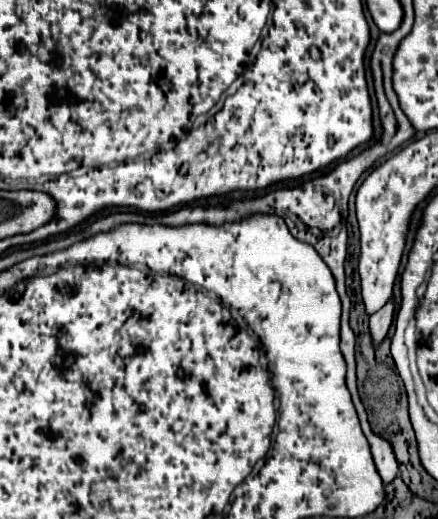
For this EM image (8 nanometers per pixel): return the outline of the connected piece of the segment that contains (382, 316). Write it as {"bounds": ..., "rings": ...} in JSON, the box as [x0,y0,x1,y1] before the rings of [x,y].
{"bounds":[368,301,394,347],"rings":[[[388,301],[388,305],[384,305],[378,313],[374,313],[370,317],[368,329],[370,329],[370,337],[374,341],[374,347],[378,347],[386,339],[390,323],[392,323],[392,315],[394,315],[394,303]]]}

